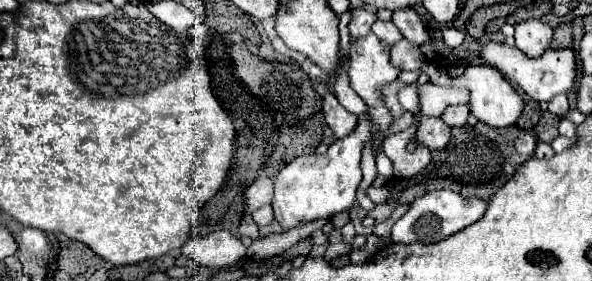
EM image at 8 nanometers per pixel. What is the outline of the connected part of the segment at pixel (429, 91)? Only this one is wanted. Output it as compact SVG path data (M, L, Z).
M425 84L419 86L419 100L423 104L423 116L441 116L447 106L467 104L469 90L461 90L455 86L443 88L435 84Z

